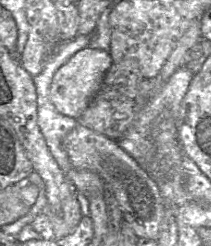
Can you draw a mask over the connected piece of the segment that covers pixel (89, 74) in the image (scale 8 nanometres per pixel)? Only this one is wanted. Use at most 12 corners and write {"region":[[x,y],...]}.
{"region":[[89,45],[54,74],[51,101],[79,119],[112,65]]}

